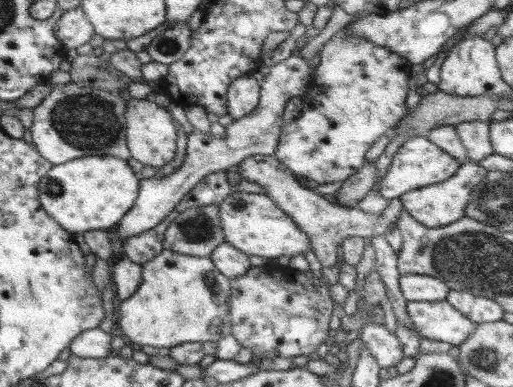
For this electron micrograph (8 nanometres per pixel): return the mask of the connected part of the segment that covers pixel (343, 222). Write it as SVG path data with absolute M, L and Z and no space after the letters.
M273 155L246 157L239 166L239 174L244 179L260 184L264 194L268 195L290 218L291 222L310 238L310 248L319 258L320 264L330 268L338 264L337 247L345 238L378 237L388 230L394 229L398 223L398 216L403 209L400 197L391 198L382 213L372 214L363 211L358 206L342 207L324 199L323 196L311 190L311 184L295 179L290 169L276 170L276 158Z

